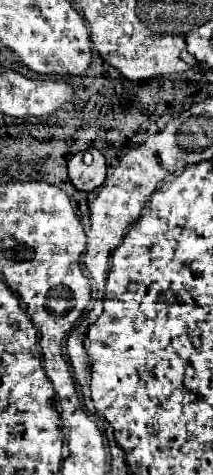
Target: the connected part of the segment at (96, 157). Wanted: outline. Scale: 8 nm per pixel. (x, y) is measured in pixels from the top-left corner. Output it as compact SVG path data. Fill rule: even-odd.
M87 149L71 157L69 179L79 191L93 191L105 181L105 157L97 149Z

